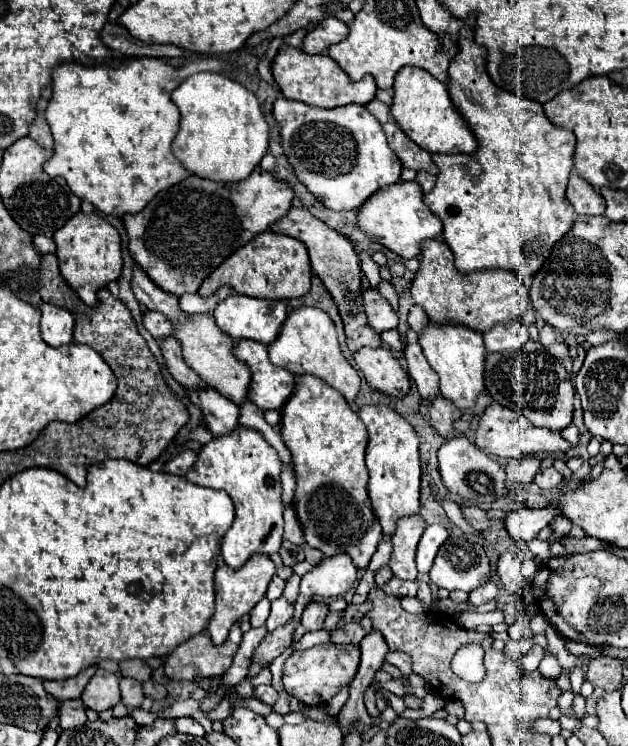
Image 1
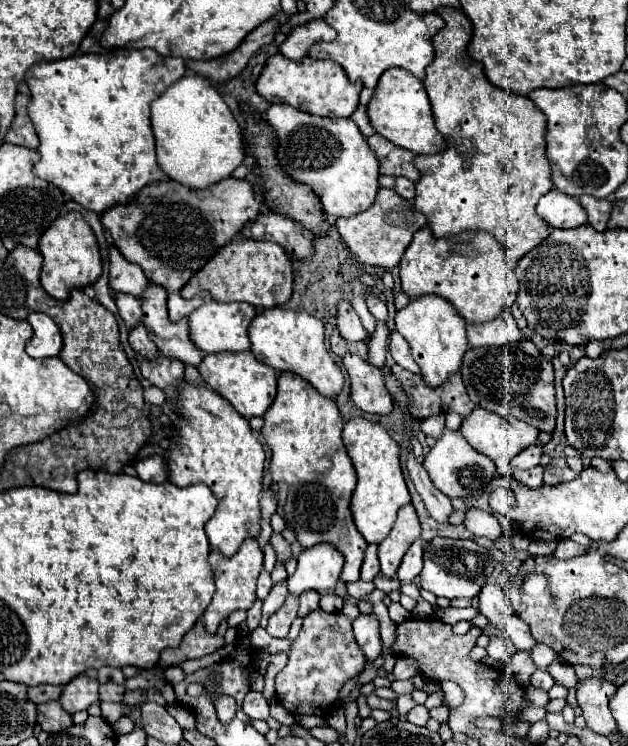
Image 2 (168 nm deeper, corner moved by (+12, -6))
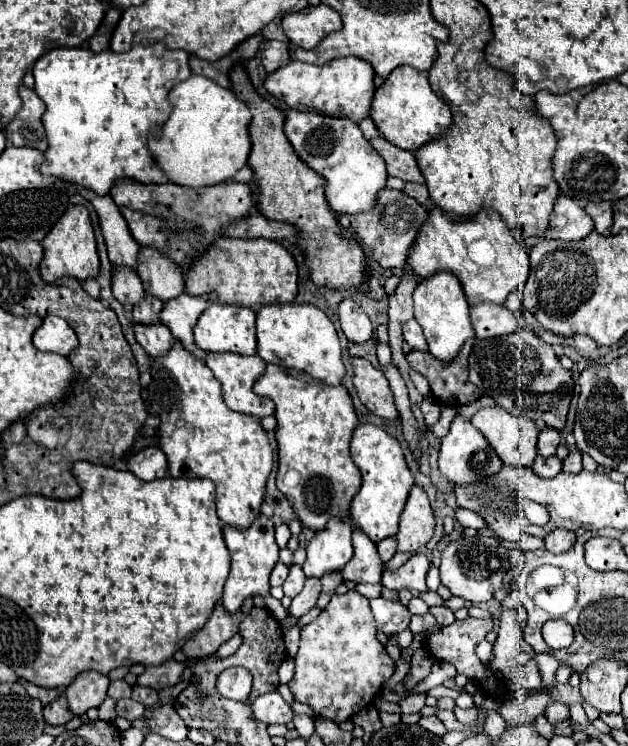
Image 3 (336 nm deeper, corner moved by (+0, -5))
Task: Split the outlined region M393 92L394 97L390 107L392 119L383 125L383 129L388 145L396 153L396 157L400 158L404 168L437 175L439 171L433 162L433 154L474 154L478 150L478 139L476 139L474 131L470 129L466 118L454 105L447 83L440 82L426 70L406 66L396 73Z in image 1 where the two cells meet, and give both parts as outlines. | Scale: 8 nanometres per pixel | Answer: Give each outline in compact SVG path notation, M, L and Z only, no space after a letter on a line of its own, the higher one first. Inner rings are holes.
M406 66L396 73L393 92L391 118L420 148L430 154L474 154L478 150L478 139L454 105L447 83L426 70Z
M391 119L389 122L386 122L383 125L383 129L388 145L396 153L396 157L400 158L404 168L429 172L429 174L434 175L439 173L438 167L433 162L433 154L415 144L394 120Z

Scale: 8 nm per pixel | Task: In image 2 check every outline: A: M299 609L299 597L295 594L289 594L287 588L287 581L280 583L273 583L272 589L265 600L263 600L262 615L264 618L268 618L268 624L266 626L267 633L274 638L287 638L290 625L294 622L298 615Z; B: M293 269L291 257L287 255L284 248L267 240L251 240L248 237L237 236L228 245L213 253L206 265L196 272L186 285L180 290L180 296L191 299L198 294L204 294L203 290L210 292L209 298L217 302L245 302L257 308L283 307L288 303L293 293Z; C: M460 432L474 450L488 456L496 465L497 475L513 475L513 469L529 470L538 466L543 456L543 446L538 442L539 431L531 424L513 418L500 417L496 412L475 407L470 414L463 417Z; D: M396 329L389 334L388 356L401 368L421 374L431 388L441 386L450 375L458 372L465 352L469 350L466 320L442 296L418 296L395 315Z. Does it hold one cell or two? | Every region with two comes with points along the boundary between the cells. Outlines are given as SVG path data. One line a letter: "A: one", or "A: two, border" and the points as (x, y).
A: two, border (288, 592), (283, 603), (269, 618)
B: one
C: two, border (537, 443), (531, 443), (525, 447), (512, 460), (513, 468)
D: two, border (395, 330), (405, 339), (421, 373)

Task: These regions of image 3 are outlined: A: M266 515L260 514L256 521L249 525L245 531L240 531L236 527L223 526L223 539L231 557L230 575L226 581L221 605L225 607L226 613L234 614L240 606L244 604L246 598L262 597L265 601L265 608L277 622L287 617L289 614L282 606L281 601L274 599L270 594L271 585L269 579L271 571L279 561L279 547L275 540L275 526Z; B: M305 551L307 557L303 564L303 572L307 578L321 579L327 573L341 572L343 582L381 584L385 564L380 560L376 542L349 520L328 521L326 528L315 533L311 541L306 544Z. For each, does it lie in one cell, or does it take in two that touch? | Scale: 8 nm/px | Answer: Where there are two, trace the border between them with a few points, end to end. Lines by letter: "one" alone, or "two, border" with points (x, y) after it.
A: one
B: two, border (354, 525), (350, 536), (353, 554), (343, 566), (342, 572)

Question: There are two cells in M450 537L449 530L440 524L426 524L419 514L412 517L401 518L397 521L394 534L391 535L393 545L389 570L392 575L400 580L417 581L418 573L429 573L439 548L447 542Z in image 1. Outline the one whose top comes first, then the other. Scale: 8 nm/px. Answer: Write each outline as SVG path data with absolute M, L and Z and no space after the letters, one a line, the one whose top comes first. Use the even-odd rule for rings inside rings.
M419 514L401 518L397 521L394 534L391 535L393 545L389 570L400 580L417 581L417 564L415 555L419 540L427 524Z
M427 524L425 526L415 555L417 573L430 572L439 548L443 546L444 542L447 542L448 537L450 537L449 530L440 524Z

